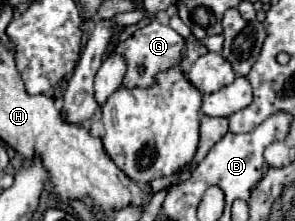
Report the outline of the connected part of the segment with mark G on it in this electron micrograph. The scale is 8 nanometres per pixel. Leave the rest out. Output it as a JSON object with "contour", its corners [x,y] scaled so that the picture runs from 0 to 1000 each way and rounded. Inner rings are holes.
{"contour":[[[532,90],[505,100],[498,118],[471,127],[464,145],[451,145],[431,181],[403,190],[397,199],[397,235],[424,253],[431,271],[431,335],[424,335],[424,362],[417,380],[424,389],[512,389],[519,380],[519,353],[532,326],[546,317],[566,317],[573,299],[600,290],[614,271],[614,235],[620,235],[620,208],[627,208],[627,181],[566,109],[546,109]],[[471,308],[492,308],[492,335],[471,335]]]}

